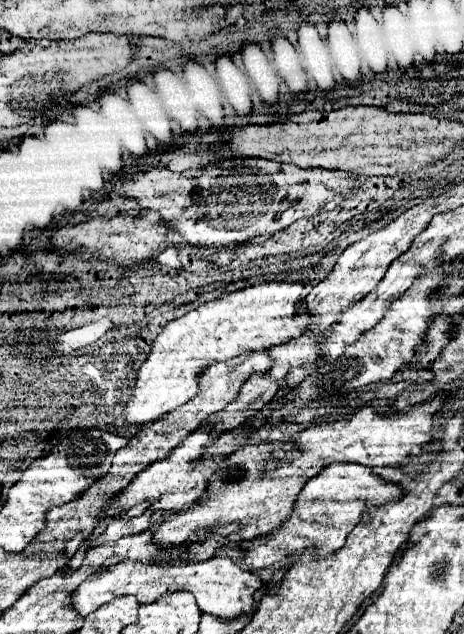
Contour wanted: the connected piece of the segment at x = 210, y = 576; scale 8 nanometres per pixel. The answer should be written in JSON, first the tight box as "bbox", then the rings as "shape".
{"bbox":[72,556,264,618],"shape":[[[214,556],[198,564],[182,564],[182,566],[170,566],[170,568],[124,560],[108,570],[100,570],[100,574],[92,574],[92,578],[82,582],[76,594],[72,594],[72,604],[76,606],[76,612],[80,616],[88,616],[118,596],[132,594],[142,604],[148,604],[148,602],[160,600],[166,594],[186,590],[196,596],[196,602],[204,614],[212,614],[218,618],[236,618],[242,614],[250,614],[254,610],[254,594],[262,586],[264,584],[260,576],[248,570],[242,570],[230,558],[220,558],[220,556]]]}

